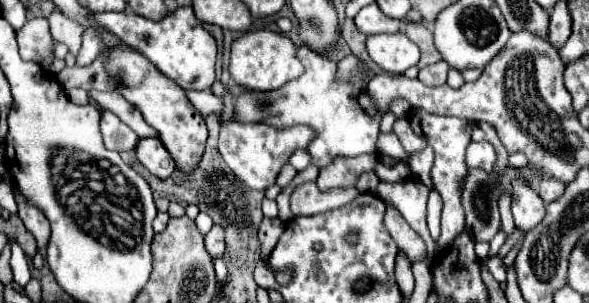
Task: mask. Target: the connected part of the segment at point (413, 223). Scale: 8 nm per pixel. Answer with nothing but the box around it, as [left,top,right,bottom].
[378,178,437,254]

